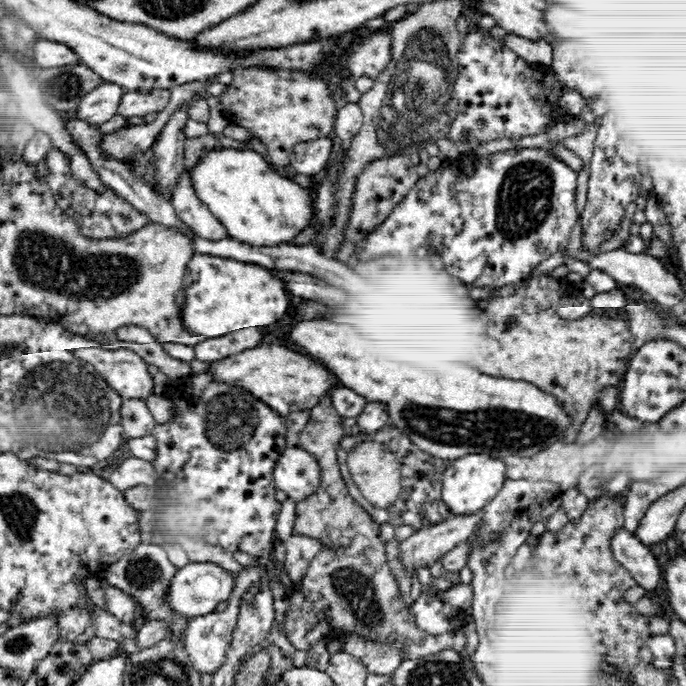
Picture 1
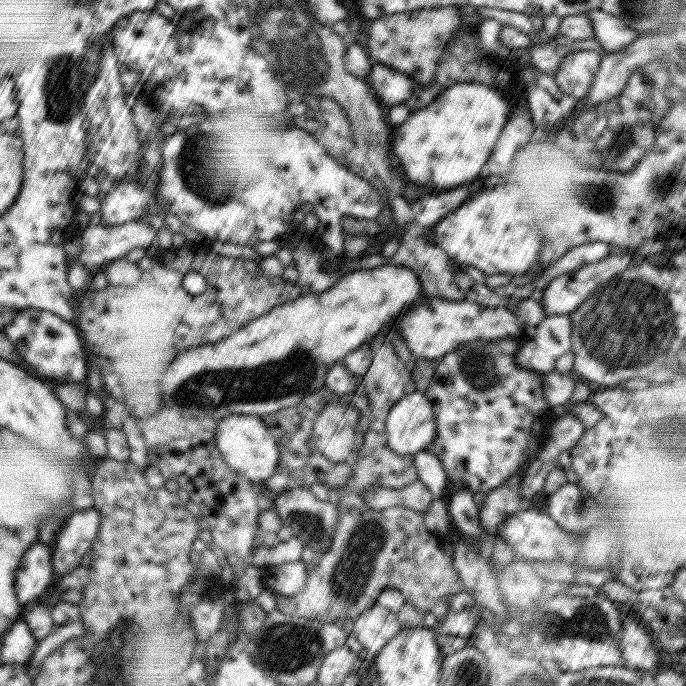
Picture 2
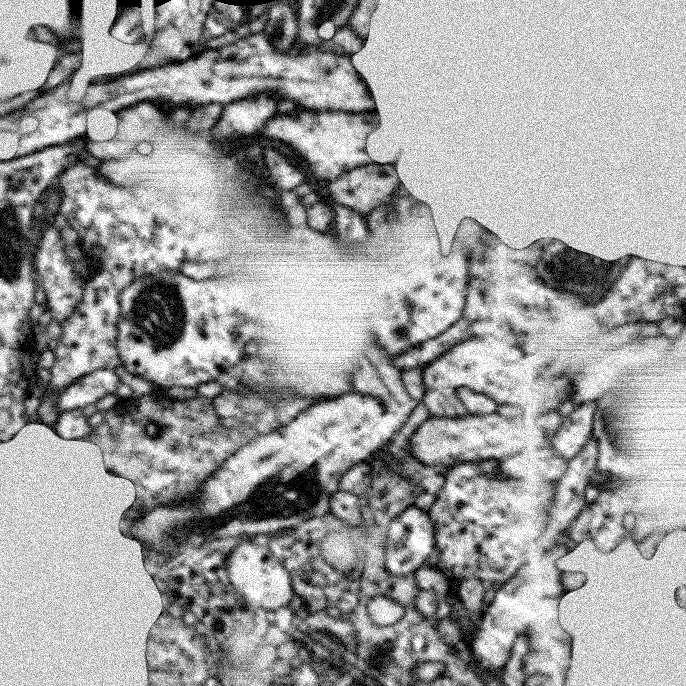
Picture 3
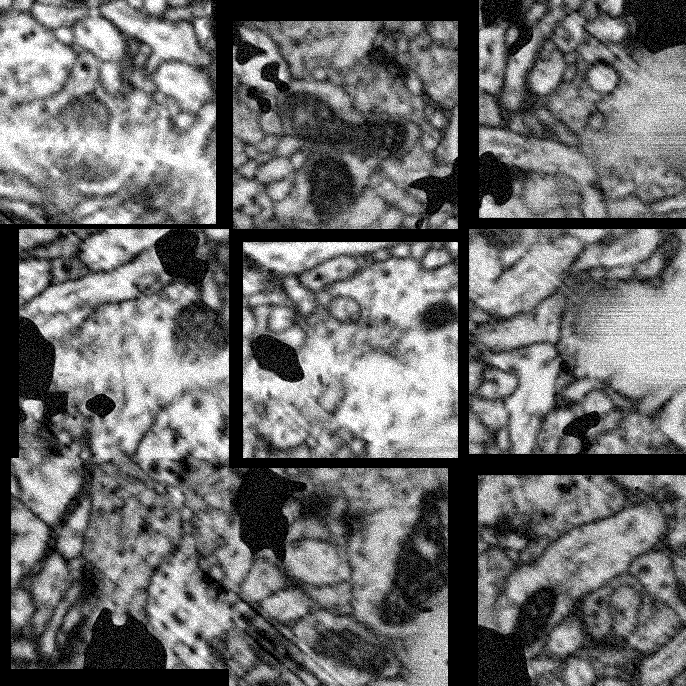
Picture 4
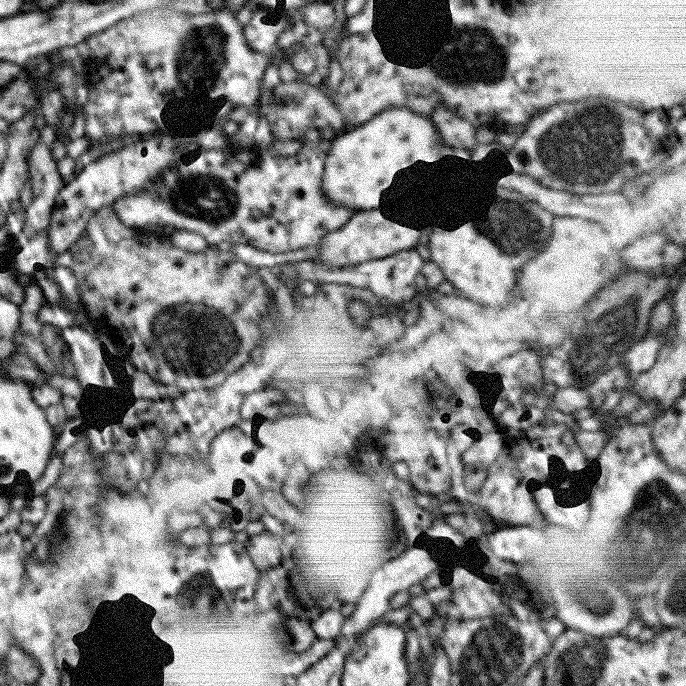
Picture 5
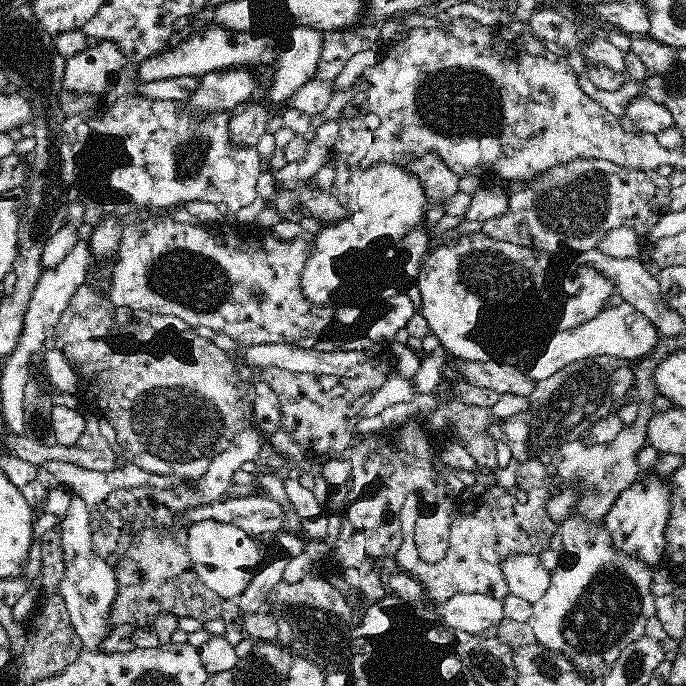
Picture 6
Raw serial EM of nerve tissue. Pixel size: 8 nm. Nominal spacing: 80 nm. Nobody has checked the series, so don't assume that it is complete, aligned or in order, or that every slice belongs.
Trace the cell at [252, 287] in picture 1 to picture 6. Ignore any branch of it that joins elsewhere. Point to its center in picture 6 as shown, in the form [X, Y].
[474, 290]

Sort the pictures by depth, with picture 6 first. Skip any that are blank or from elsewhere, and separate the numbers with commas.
6, 5, 4, 3, 2, 1

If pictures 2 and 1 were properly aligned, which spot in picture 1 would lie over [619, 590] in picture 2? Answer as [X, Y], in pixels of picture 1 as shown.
[106, 653]

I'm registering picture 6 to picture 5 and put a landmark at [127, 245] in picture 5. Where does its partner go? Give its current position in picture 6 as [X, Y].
[114, 325]

